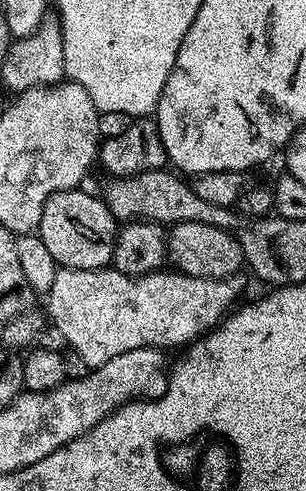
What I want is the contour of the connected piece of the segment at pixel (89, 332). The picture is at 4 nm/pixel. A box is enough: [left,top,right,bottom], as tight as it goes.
[46,268,244,368]

